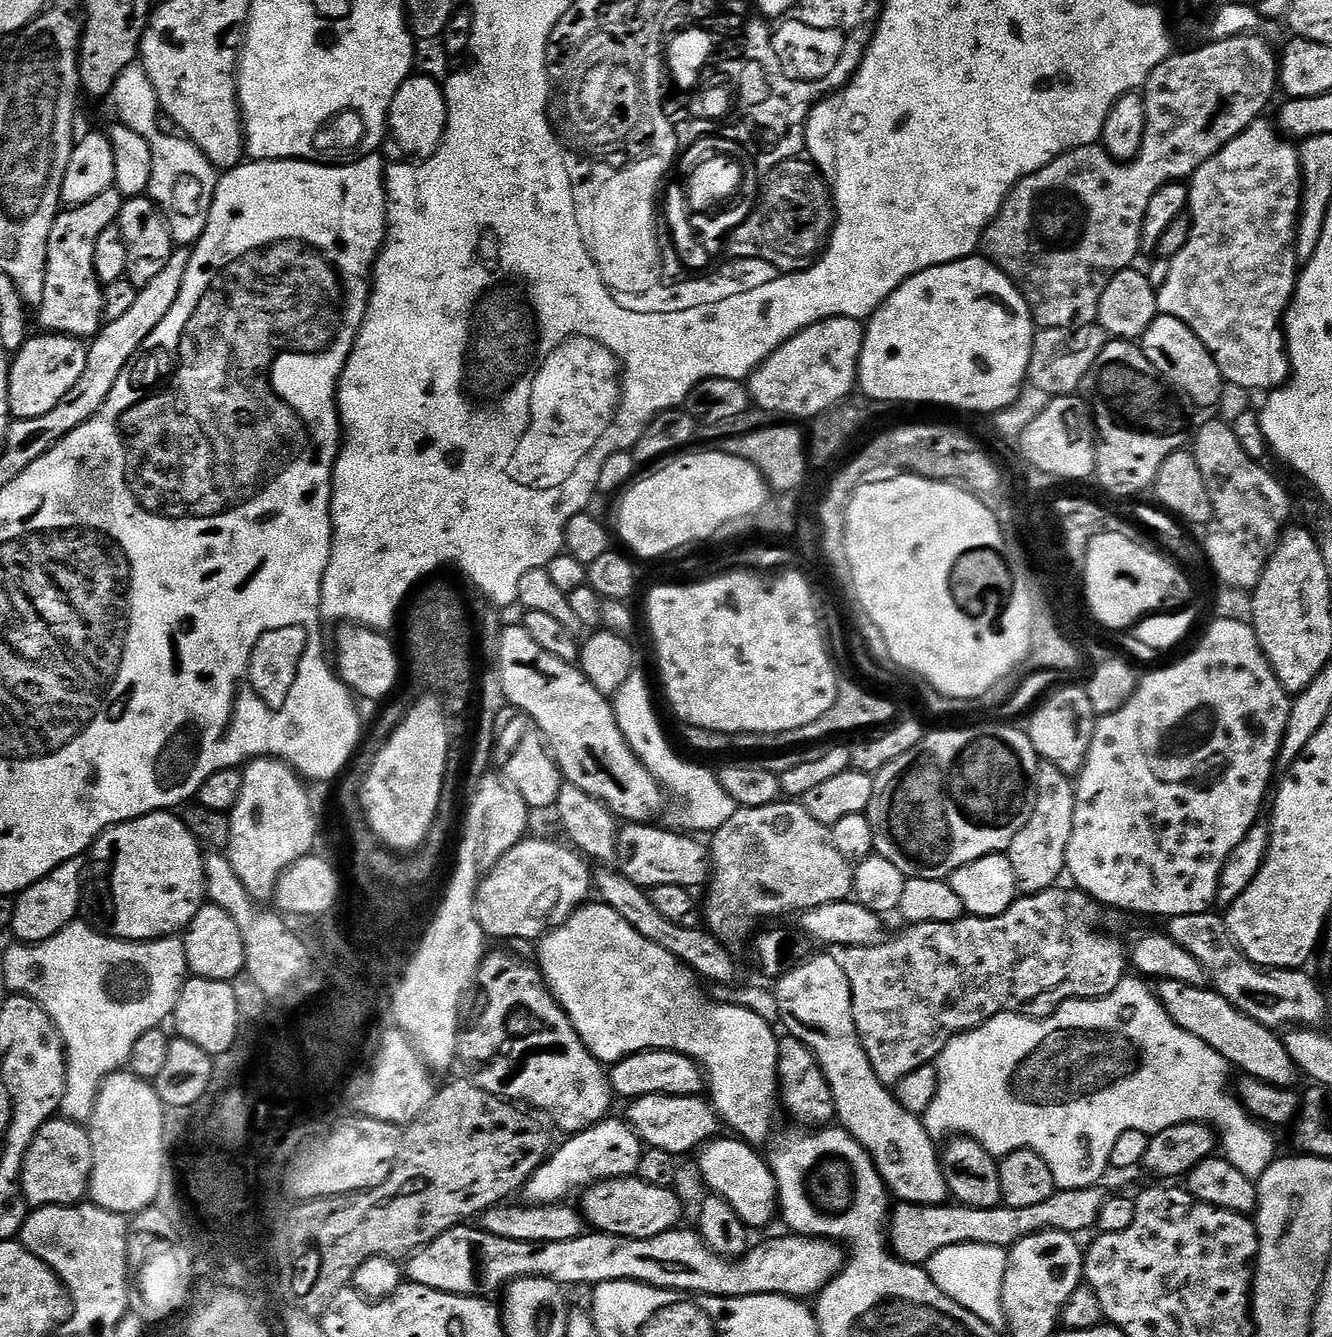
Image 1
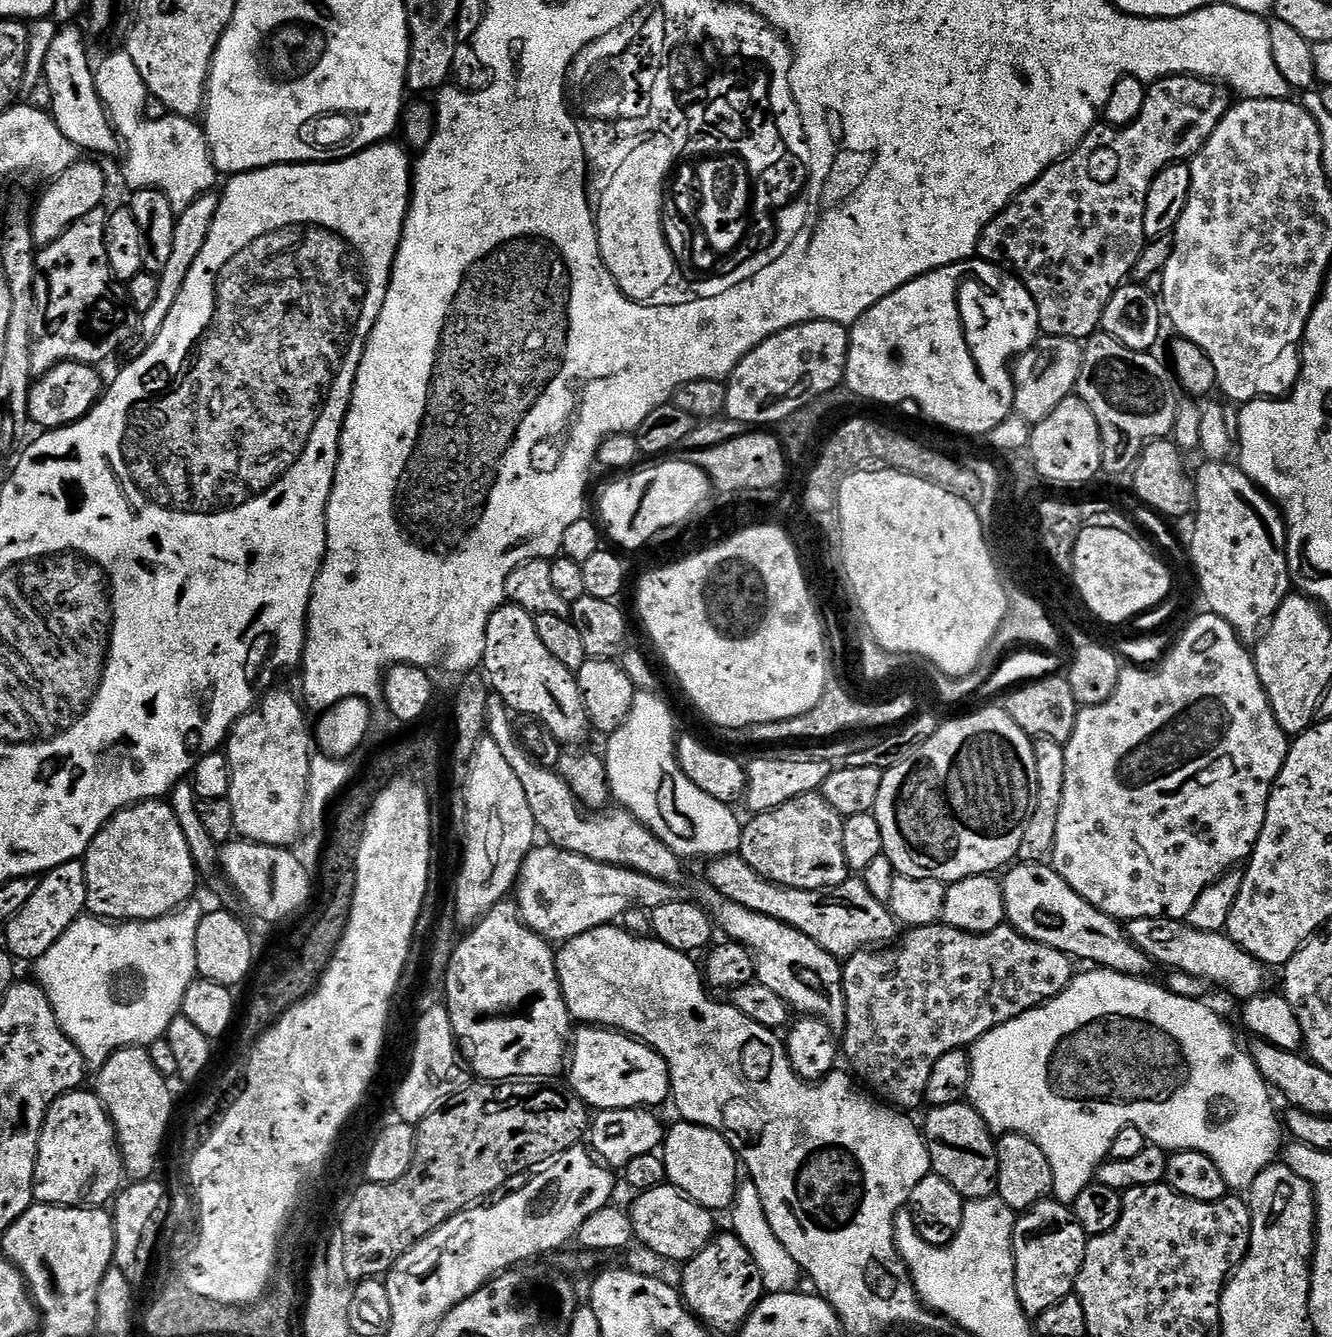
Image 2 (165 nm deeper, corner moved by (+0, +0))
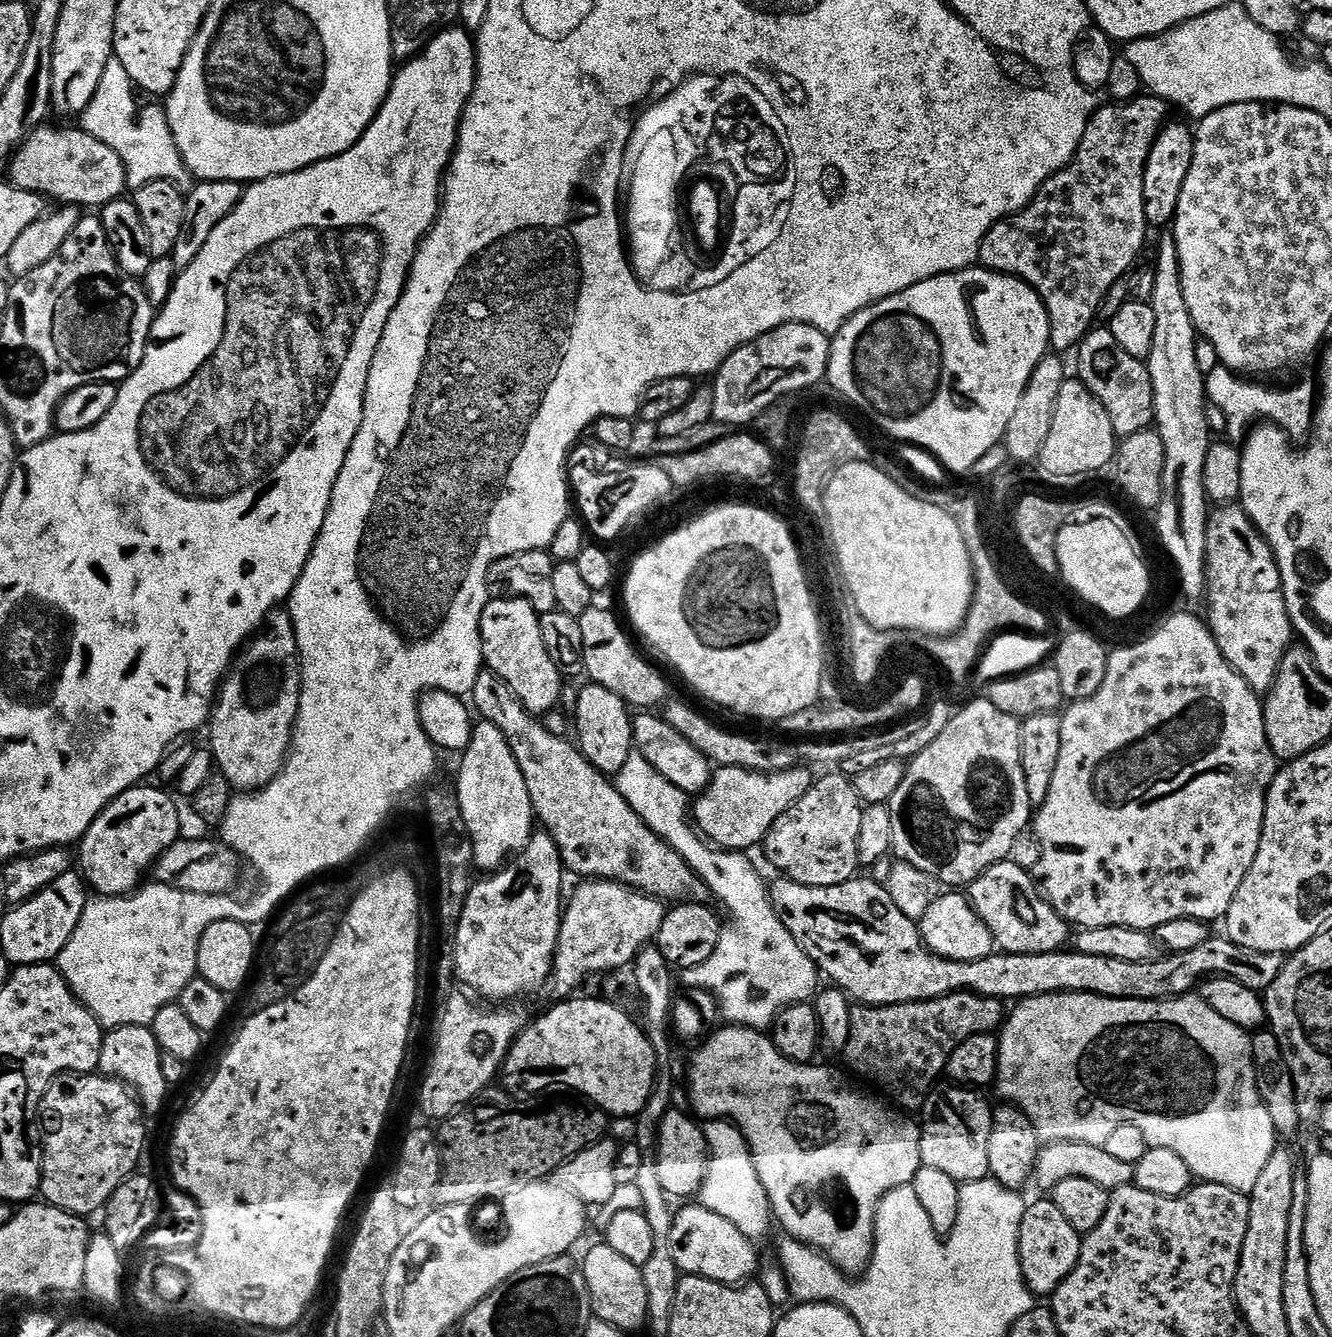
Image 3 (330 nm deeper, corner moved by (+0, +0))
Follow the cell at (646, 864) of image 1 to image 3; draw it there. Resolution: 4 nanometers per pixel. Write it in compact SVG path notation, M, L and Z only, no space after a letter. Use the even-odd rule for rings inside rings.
M776 878L770 884L768 889L768 896L772 899L774 910L778 914L778 918L782 918L782 926L786 926L786 930L790 930L790 934L794 934L794 942L798 942L798 946L802 946L802 950L808 957L815 962L817 969L821 973L824 972L829 976L831 983L848 993L849 997L857 1005L860 1006L879 1006L882 1004L905 1004L906 1002L918 1002L919 1000L933 1000L939 996L945 996L947 992L976 992L980 996L989 996L995 1000L1003 1000L1005 1002L1019 1002L1021 1000L1029 1000L1031 996L1049 996L1055 992L1081 992L1082 994L1094 994L1095 996L1105 996L1111 1000L1171 1000L1178 996L1186 996L1195 993L1199 989L1202 982L1207 981L1213 976L1225 976L1234 982L1242 982L1242 986L1246 986L1250 990L1264 993L1270 985L1278 978L1278 974L1282 974L1286 960L1279 952L1263 952L1262 950L1246 950L1246 946L1238 946L1232 940L1227 938L1209 938L1206 942L1202 942L1202 946L1198 946L1198 950L1182 950L1181 952L1174 952L1171 954L1157 955L1154 960L1147 960L1146 962L1122 962L1122 958L1098 958L1098 954L1082 954L1075 950L1061 950L1059 952L1047 952L1046 954L993 954L982 958L978 962L962 962L961 960L947 960L941 956L936 956L924 944L924 940L920 936L920 929L917 921L906 918L906 914L902 914L902 910L898 910L898 906L894 906L894 898L890 898L887 887L879 884L871 878L853 878L842 882L838 886L806 886L799 884L787 878Z

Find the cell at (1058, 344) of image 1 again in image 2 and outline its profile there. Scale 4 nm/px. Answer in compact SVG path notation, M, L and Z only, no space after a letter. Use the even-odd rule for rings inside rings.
M1041 335L1031 350L1025 352L1011 365L1013 413L1033 426L1050 418L1050 414L1058 410L1058 402L1062 402L1077 391L1084 361L1084 349L1085 345L1079 340Z

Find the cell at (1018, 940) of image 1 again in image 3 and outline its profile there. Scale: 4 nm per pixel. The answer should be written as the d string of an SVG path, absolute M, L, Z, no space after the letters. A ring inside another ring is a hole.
M969 991L947 992L933 1000L905 1004L856 1006L852 1009L852 1037L846 1042L842 1060L862 1079L869 1080L877 1093L885 1092L880 1094L893 1105L920 1110L925 1097L933 1091L932 1083L947 1069L950 1054L966 1038L983 1032L995 1033L1005 1019L1005 1001Z

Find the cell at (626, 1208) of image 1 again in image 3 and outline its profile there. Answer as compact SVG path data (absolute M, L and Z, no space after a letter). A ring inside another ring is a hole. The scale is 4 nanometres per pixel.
M688 1202L681 1212L673 1218L673 1230L670 1231L670 1250L679 1271L685 1276L705 1276L719 1284L739 1286L751 1281L757 1275L757 1245L734 1226L722 1214L706 1210L698 1202Z

